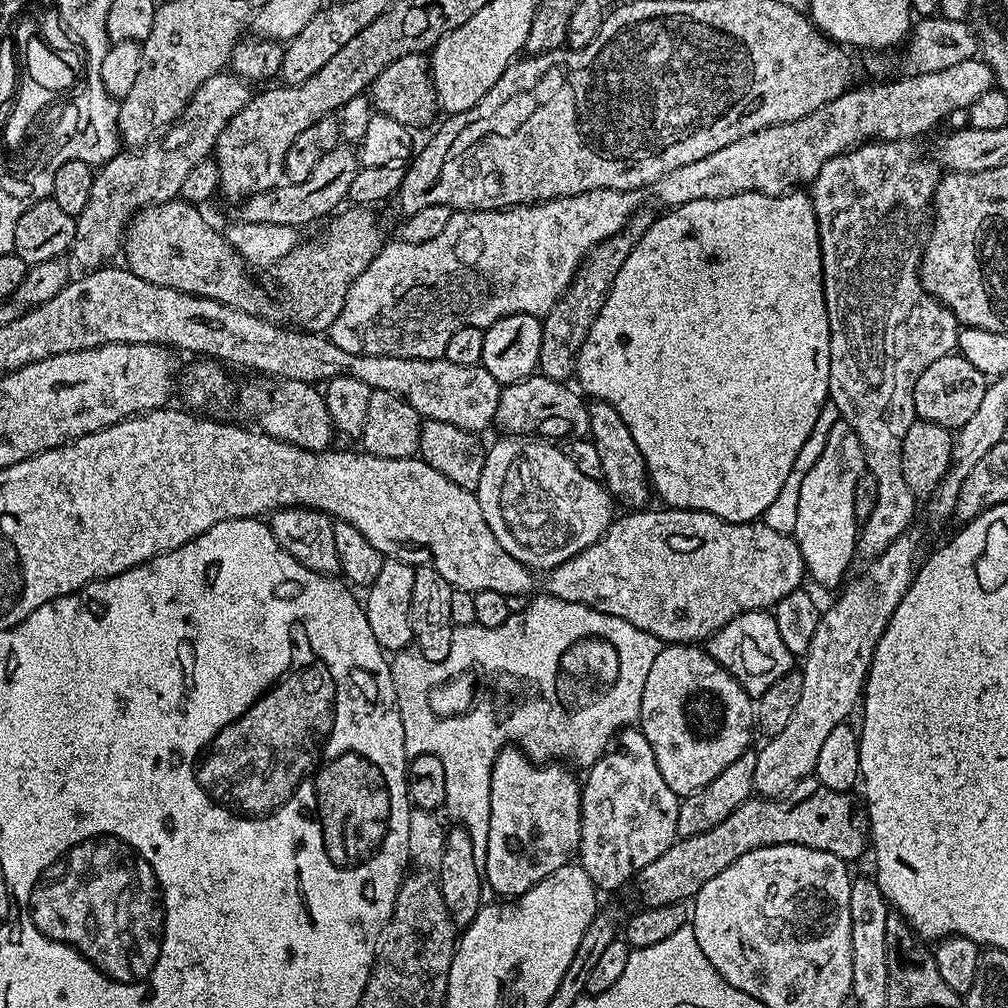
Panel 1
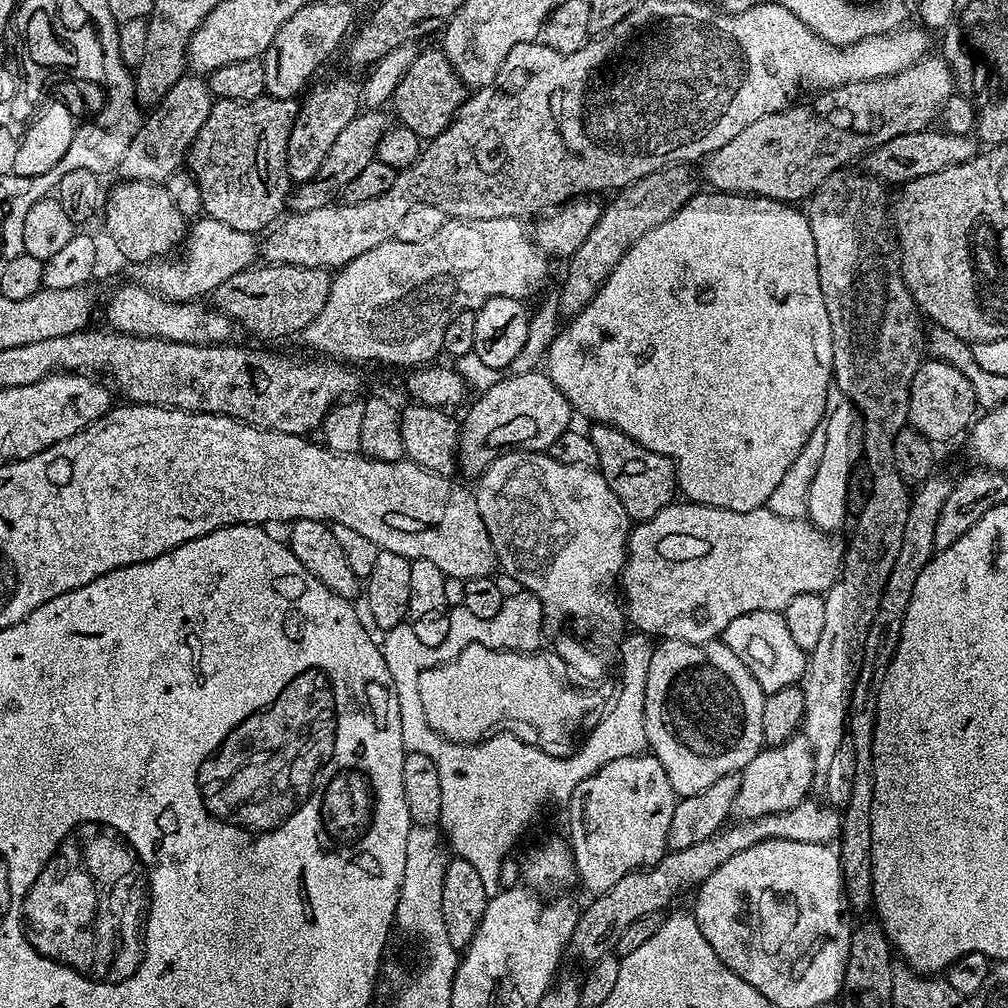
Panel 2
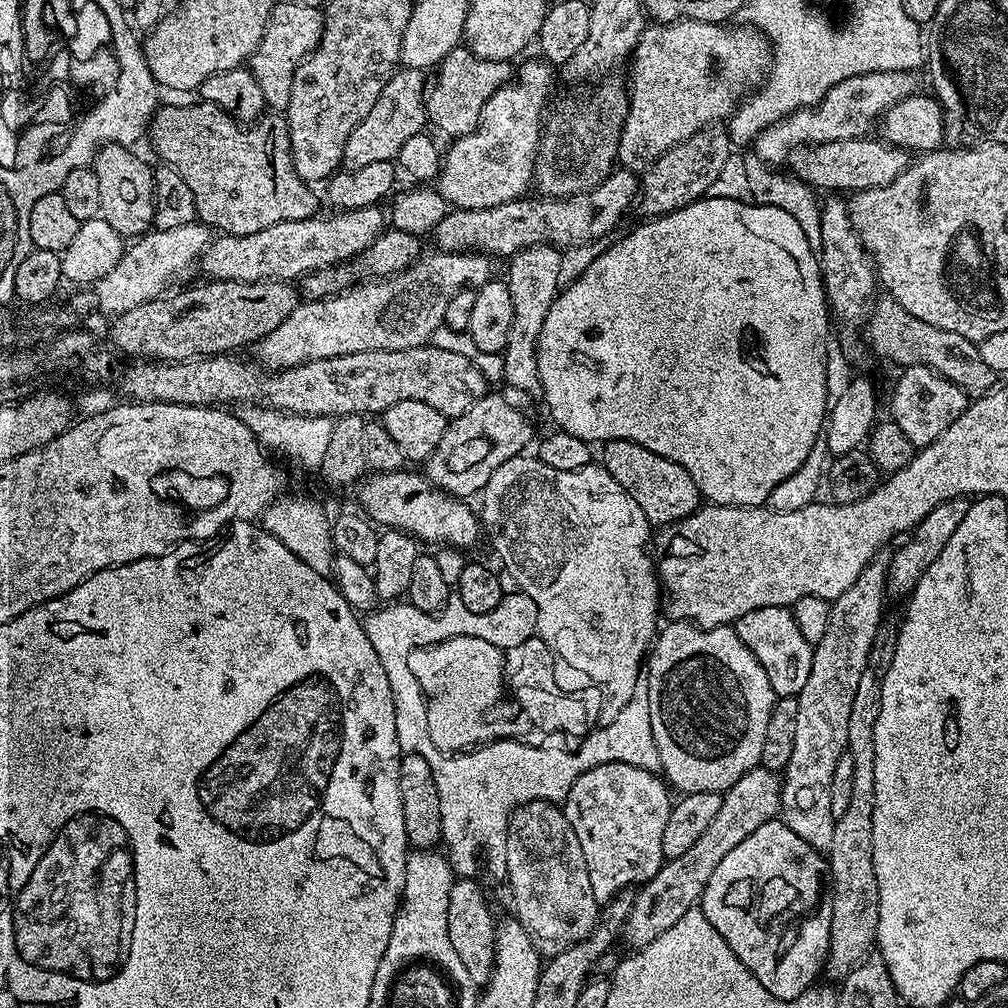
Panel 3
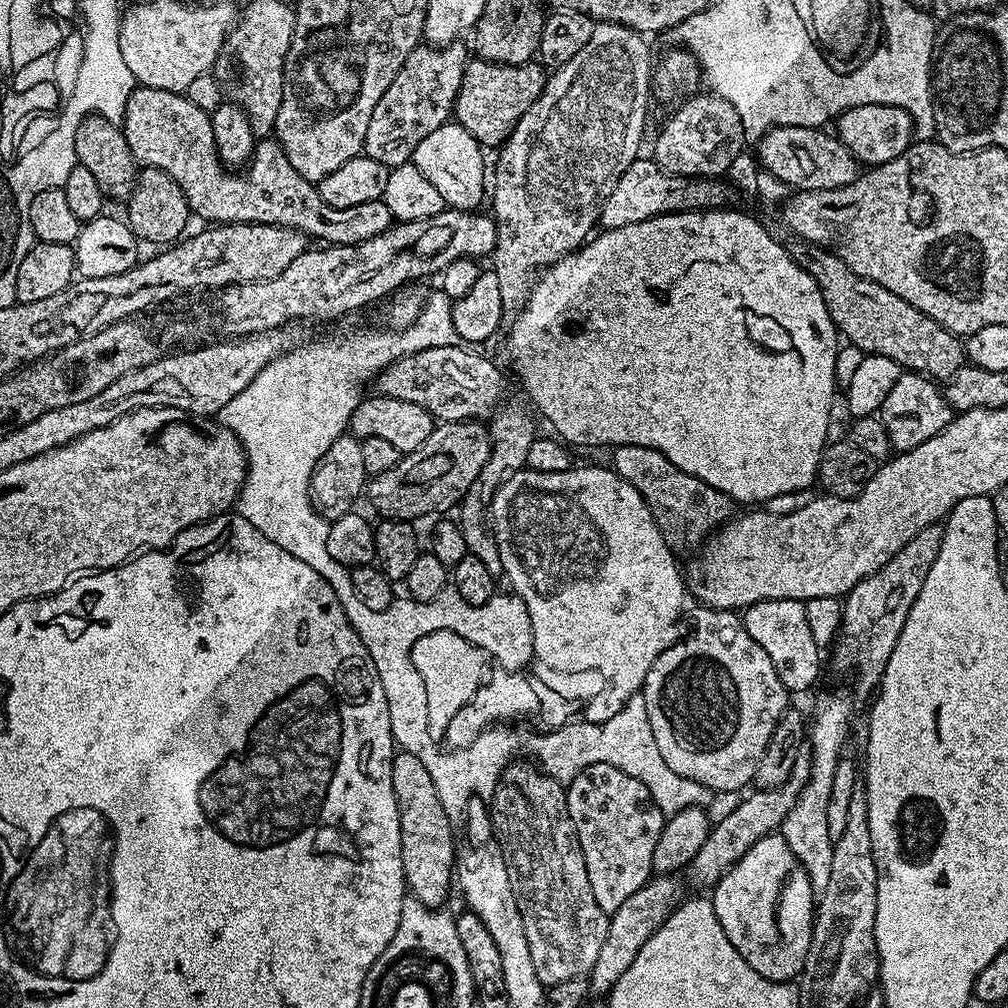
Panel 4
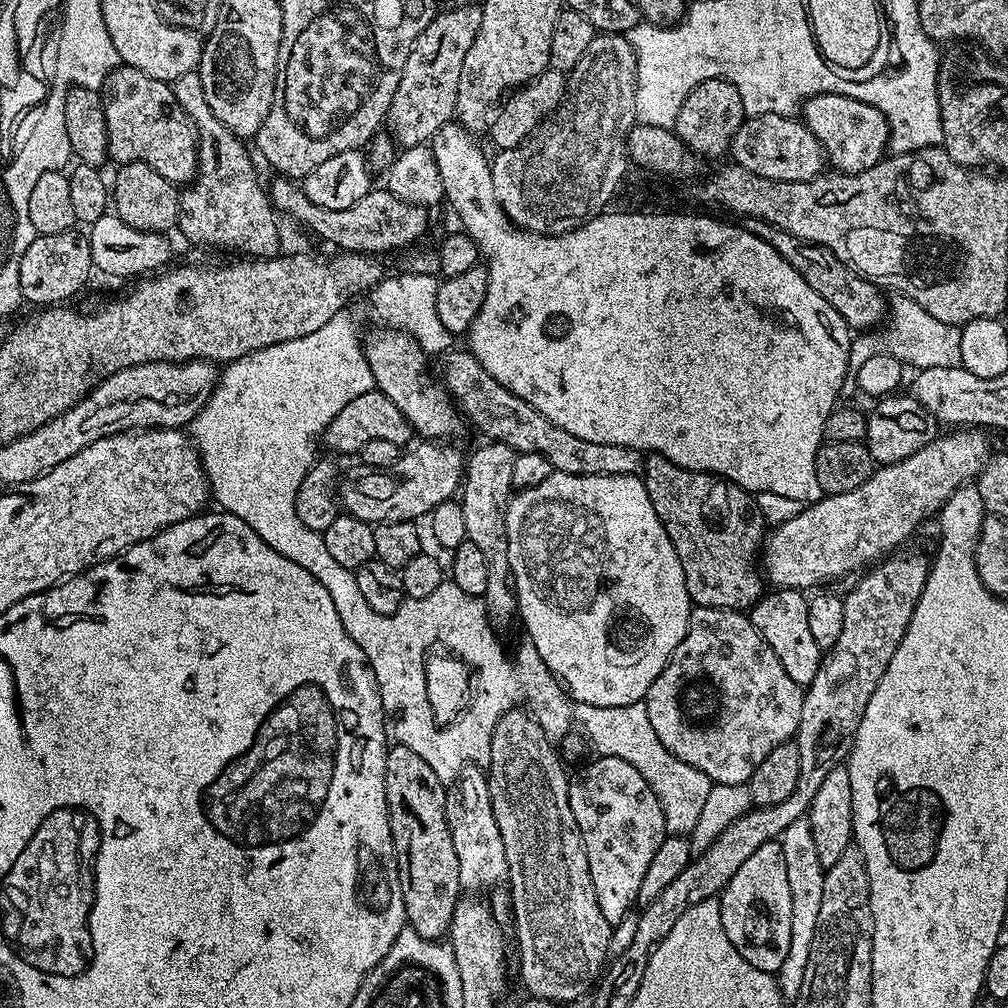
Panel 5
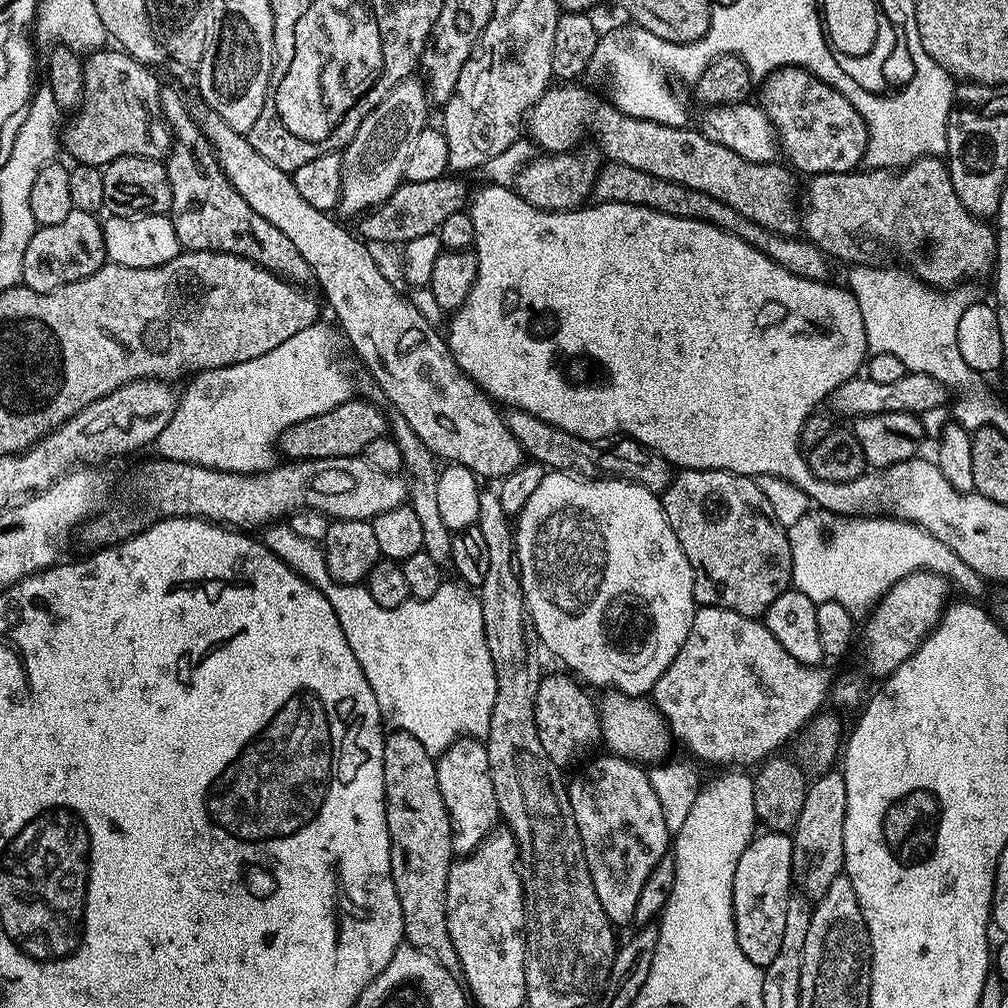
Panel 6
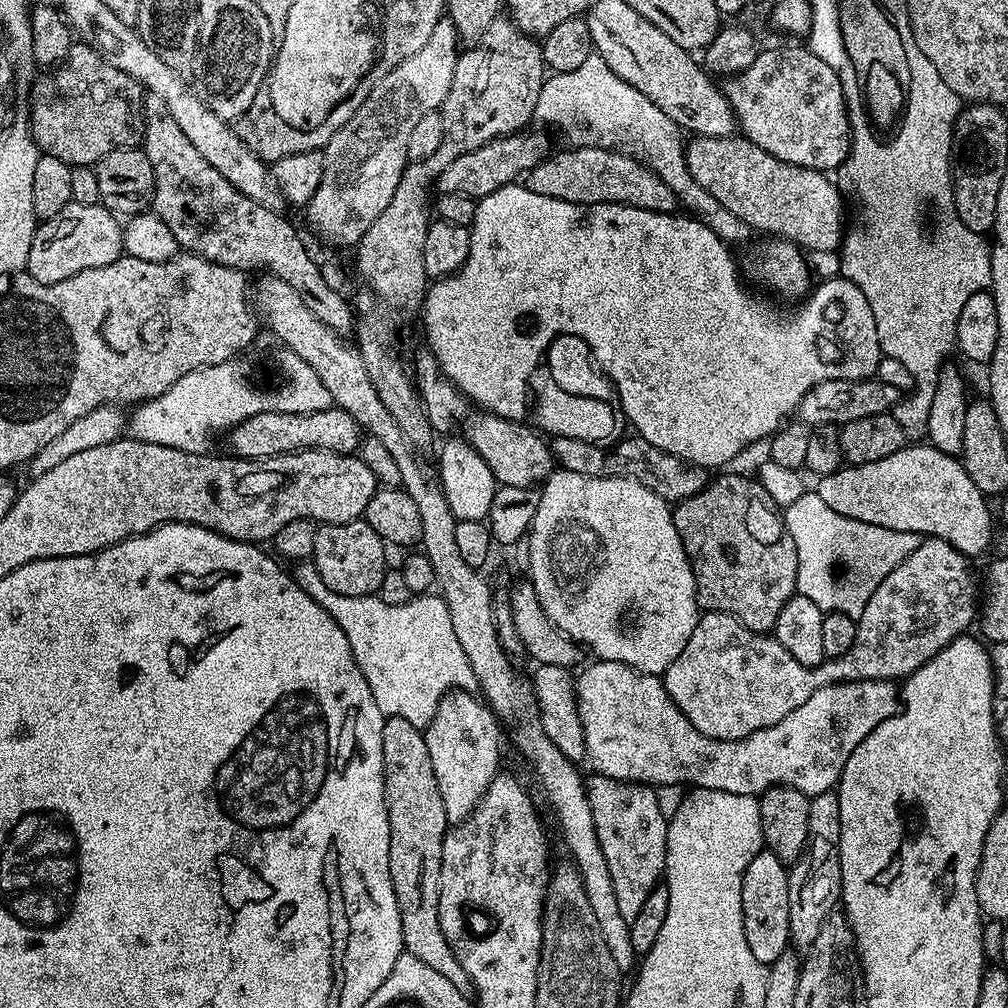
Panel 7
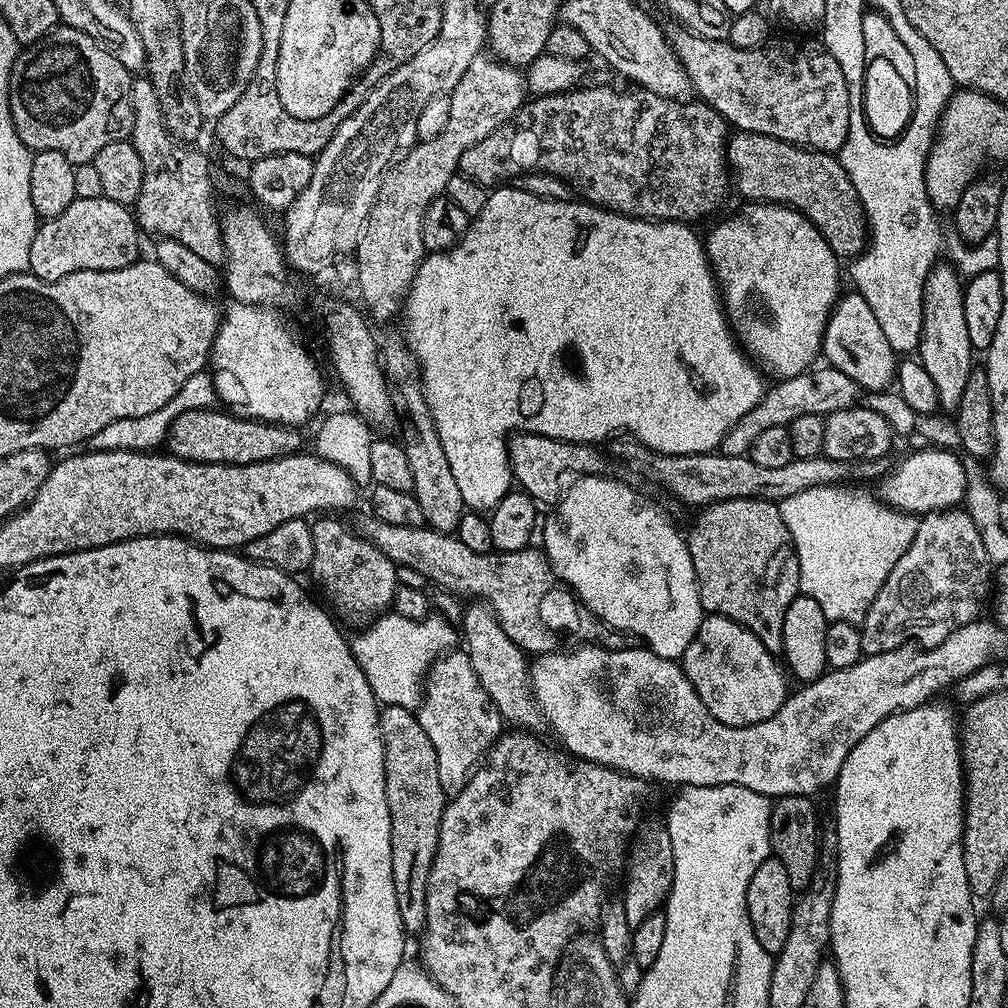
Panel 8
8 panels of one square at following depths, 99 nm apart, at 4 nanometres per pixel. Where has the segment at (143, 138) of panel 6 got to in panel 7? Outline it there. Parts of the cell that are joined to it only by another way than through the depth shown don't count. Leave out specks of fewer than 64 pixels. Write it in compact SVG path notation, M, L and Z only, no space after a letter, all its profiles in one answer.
M87 42L73 43L63 64L53 67L52 84L36 84L32 88L30 127L37 148L46 156L53 156L70 166L94 166L106 154L119 148L131 148L142 140L144 126L145 89L139 82L122 74Z

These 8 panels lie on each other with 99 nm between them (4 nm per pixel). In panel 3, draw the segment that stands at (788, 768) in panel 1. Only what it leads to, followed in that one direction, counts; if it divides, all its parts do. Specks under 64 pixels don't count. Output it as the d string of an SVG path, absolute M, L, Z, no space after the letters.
M757 766L742 774L742 778L738 778L738 782L734 782L734 786L730 786L727 792L723 793L722 807L718 810L718 814L714 814L714 822L706 826L706 834L702 834L702 838L698 838L698 842L694 842L694 846L690 846L686 854L678 854L678 858L673 860L665 859L658 874L654 874L654 878L639 885L638 891L632 898L630 914L624 920L622 929L622 940L629 944L629 949L645 948L650 942L654 942L654 938L658 938L658 934L666 934L666 930L670 930L670 926L674 926L674 922L678 922L678 918L686 914L686 910L699 905L700 897L706 890L706 882L710 882L710 874L714 874L714 866L718 866L718 862L722 862L722 858L730 854L730 850L734 850L734 846L738 846L742 838L750 838L750 834L754 834L758 826L779 817L781 787L782 780L777 773Z

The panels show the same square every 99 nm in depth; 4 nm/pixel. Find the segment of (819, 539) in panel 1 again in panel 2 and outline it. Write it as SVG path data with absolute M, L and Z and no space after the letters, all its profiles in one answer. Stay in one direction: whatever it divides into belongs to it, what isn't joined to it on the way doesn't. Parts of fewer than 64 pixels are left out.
M841 399L824 417L826 422L826 443L822 453L822 462L818 462L818 471L814 482L810 482L807 519L815 528L824 532L835 533L836 528L844 524L848 516L848 482L852 469L861 463L864 454L864 423L860 411L849 400Z

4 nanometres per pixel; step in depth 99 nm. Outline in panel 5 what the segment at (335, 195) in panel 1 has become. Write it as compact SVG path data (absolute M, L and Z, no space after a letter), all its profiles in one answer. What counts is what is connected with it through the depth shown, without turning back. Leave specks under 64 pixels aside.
M460 4L457 8L437 11L436 17L418 34L414 46L410 50L410 58L406 58L406 66L402 66L398 78L398 90L394 90L394 102L388 111L387 123L396 124L394 140L401 149L419 144L428 144L436 132L444 124L449 123L456 115L458 102L458 82L462 78L462 62L466 62L466 54L470 54L470 46L474 46L474 38L478 34L478 26L482 26L482 14L477 5Z

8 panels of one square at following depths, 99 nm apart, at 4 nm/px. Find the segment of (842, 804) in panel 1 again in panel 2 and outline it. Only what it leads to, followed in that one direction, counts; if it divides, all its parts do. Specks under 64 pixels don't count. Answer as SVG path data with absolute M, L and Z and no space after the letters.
M806 798L789 812L766 814L753 820L736 820L721 828L719 832L710 834L710 838L698 842L698 846L690 846L677 852L669 851L652 868L642 868L639 872L626 874L626 878L614 882L610 890L589 899L588 909L584 908L577 918L573 936L566 947L567 955L577 956L578 959L584 960L585 965L593 964L598 958L609 955L615 949L618 938L622 938L626 926L634 922L634 918L642 918L651 912L663 913L669 907L667 904L679 892L692 887L695 889L703 884L706 878L710 878L710 874L714 874L714 870L718 870L718 866L722 866L722 862L726 862L726 858L734 858L734 854L740 854L742 850L748 850L758 842L790 840L832 844L839 841L841 813L827 802L819 804L812 799Z

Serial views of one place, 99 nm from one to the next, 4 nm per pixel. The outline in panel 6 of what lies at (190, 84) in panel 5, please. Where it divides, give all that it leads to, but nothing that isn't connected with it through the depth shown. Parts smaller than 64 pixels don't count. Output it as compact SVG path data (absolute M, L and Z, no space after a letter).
M161 87L160 105L164 121L172 130L172 151L166 157L166 167L170 178L170 194L172 195L172 207L170 215L172 225L180 239L181 249L189 252L229 252L235 256L241 256L247 260L252 260L256 264L262 265L266 270L270 270L276 276L289 281L297 286L307 285L307 280L313 279L310 266L302 254L298 254L298 249L290 243L290 238L278 230L278 226L270 226L262 214L254 214L250 206L246 206L246 198L234 190L234 186L226 178L224 171L220 169L220 164L212 153L206 134L202 134L200 124L196 121L193 109L188 109L188 104L184 101L184 96L176 88Z

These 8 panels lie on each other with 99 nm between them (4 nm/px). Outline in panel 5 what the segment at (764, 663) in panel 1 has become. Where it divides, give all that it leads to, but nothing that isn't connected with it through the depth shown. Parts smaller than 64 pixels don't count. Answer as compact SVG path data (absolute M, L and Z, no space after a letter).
M776 588L765 591L760 600L752 605L750 619L758 634L766 638L770 650L778 654L778 662L786 669L786 674L794 678L802 686L814 682L814 674L818 674L818 666L822 659L822 650L814 642L814 634L810 630L810 610L808 596L794 588Z

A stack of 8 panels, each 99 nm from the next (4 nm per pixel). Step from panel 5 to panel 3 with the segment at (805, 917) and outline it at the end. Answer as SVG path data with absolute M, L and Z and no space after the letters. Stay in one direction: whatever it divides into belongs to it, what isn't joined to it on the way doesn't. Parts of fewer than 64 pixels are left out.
M887 551L879 552L866 570L858 574L858 582L832 601L830 626L822 642L813 647L810 678L796 697L798 726L794 733L794 754L790 754L790 762L782 773L779 819L790 826L802 842L821 854L827 853L834 838L836 815L830 810L830 786L834 786L838 758L842 758L848 747L854 690L858 690L862 670L868 665L866 657L870 655L870 642L874 642L874 634L882 623L880 615L886 601L889 559Z

